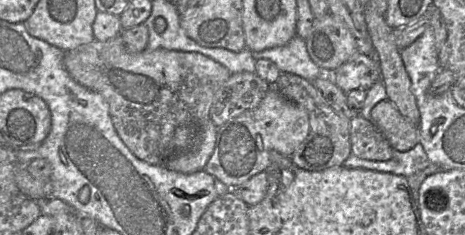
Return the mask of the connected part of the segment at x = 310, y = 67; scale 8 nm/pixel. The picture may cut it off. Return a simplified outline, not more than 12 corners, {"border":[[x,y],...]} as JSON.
{"border":[[295,35],[283,46],[252,52],[282,73],[313,81],[322,69]]}

